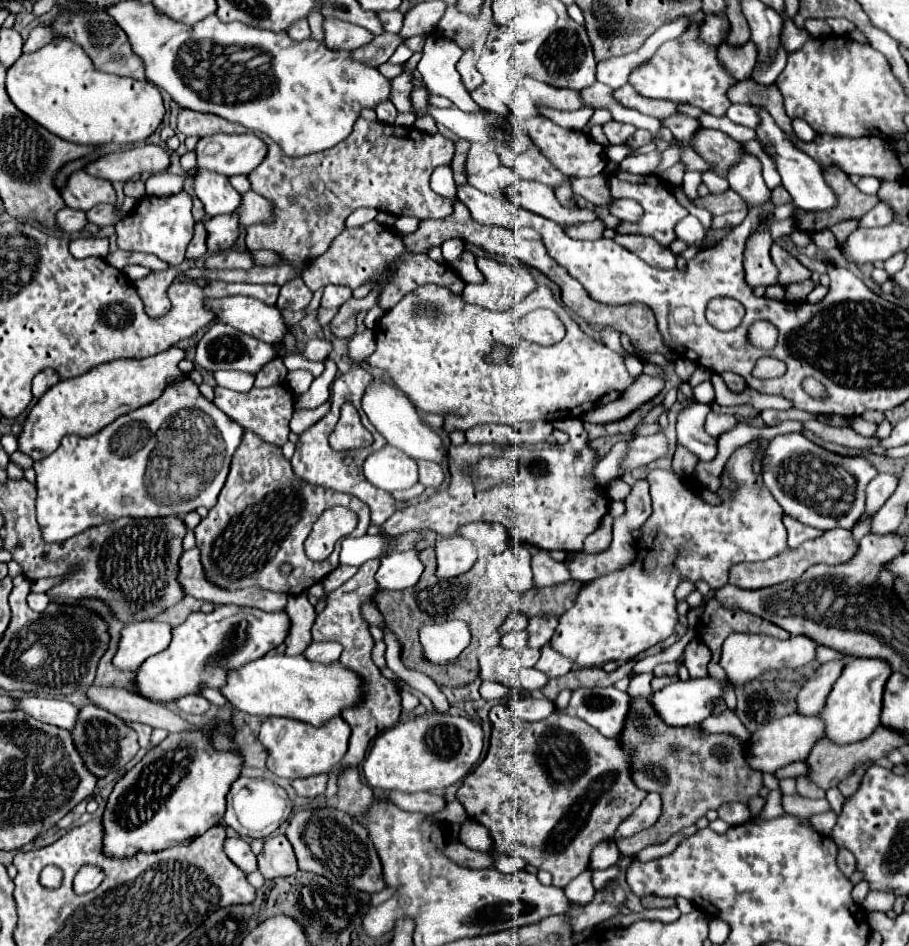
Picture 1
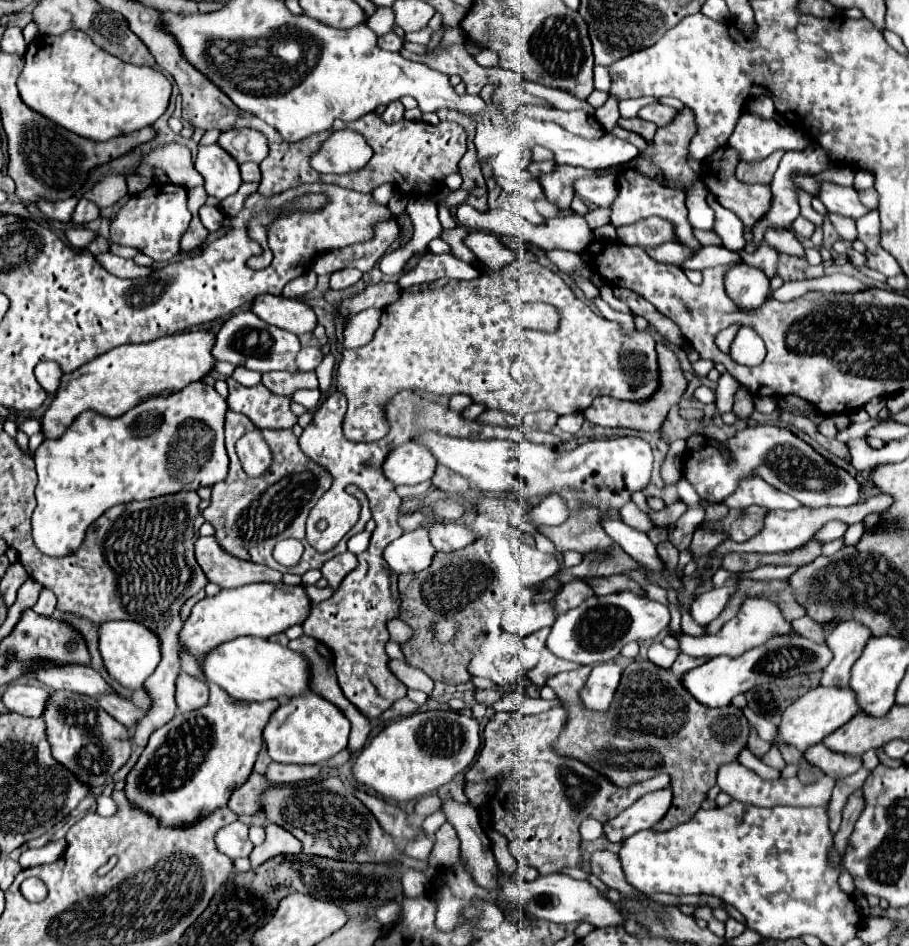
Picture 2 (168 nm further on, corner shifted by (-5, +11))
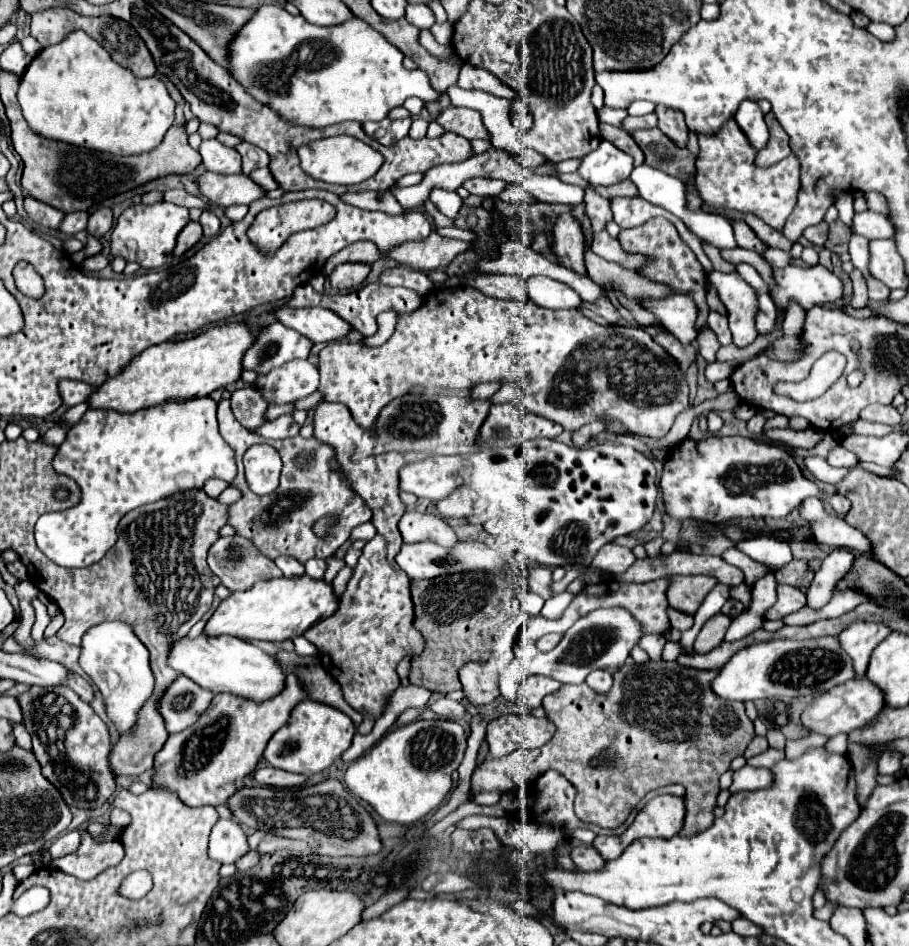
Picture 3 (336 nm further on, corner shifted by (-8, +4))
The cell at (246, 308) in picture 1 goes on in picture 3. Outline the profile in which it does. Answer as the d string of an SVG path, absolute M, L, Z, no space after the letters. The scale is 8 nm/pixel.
M280 308L278 320L310 338L312 342L334 342L348 336L352 330L346 320L326 308Z

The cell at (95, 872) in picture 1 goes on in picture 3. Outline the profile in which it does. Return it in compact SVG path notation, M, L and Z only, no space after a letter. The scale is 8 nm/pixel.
M84 834L80 848L74 854L52 860L52 866L80 880L92 880L96 874L115 866L122 860L123 848L118 845L121 843L117 840L96 844L90 838L90 834Z

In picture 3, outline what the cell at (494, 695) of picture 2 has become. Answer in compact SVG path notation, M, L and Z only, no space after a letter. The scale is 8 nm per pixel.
M440 698L440 700L436 700L432 706L428 706L434 714L438 714L438 716L442 716L442 718L450 718L450 720L454 720L454 718L464 718L464 710L466 710L466 706L464 706L464 702L454 702L454 700L448 700L448 698Z

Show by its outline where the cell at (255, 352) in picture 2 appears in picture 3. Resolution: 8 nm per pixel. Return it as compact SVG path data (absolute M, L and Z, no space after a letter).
M274 322L266 326L260 334L260 340L246 352L244 368L256 370L258 374L268 374L268 370L278 368L294 358L308 358L312 342L300 332Z

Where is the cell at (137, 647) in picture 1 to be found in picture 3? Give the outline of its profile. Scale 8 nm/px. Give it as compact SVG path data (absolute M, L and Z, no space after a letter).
M102 622L84 634L78 662L98 686L106 704L106 716L116 726L116 730L120 734L132 732L136 728L140 708L154 692L154 674L150 670L148 650L140 638L130 630L130 626L122 622Z

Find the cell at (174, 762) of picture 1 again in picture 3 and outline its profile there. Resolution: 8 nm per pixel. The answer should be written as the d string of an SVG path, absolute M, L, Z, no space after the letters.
M282 666L282 672L286 676L284 690L266 702L254 702L234 694L216 694L194 726L166 740L156 758L154 786L174 790L188 806L226 804L226 798L244 786L244 776L256 768L268 738L286 724L292 708L308 696L292 668Z

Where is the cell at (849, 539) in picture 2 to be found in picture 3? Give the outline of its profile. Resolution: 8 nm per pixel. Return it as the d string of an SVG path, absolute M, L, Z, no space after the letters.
M848 550L830 552L824 558L820 570L816 572L812 586L806 592L806 604L804 606L812 608L812 610L820 610L822 606L826 606L834 594L838 580L844 578L844 574L848 574L848 570L852 568L852 560L854 560L854 556Z

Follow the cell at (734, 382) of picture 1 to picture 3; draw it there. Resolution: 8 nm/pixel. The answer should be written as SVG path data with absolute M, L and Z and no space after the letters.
M812 426L808 430L804 430L804 432L792 432L792 430L778 430L776 428L772 432L766 432L766 438L770 438L770 440L784 440L792 448L812 450L824 438L824 432L822 430L814 430Z

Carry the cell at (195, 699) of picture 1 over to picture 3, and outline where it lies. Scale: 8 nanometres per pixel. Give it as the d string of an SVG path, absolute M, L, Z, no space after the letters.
M178 676L160 696L158 712L164 718L168 734L178 734L192 726L196 718L210 706L214 694L200 688L186 676Z

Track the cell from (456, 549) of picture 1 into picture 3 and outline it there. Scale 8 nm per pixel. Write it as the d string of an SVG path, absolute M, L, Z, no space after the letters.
M404 512L400 518L400 534L406 544L414 542L436 542L440 546L454 546L458 542L454 530L434 514L420 514L420 512Z

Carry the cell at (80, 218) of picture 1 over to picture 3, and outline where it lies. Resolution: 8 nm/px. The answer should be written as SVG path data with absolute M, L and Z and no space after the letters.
M32 196L24 198L24 208L26 208L30 220L44 226L44 228L58 228L64 218L64 214L60 210L54 210L52 206L48 206Z

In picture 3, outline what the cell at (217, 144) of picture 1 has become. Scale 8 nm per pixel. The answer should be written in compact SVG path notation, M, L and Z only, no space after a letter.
M250 142L238 144L236 150L238 150L240 156L242 156L242 172L246 172L246 174L250 174L250 172L256 170L256 168L268 166L268 162L270 162L268 154L266 154L262 148L258 148L258 146L250 144Z

